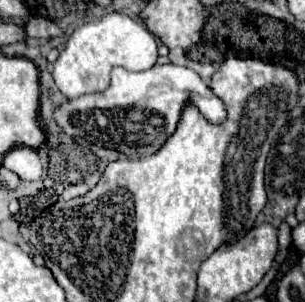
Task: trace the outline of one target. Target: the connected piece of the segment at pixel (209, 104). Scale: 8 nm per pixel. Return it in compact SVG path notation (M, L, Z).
M168 63L154 65L152 69L138 73L114 67L112 83L106 91L82 95L62 103L54 111L54 119L66 135L82 137L98 147L120 151L130 159L140 159L156 153L168 141L174 129L178 129L182 109L186 109L190 103L198 107L206 121L214 125L226 121L224 101L216 97L210 85L196 71L188 67Z

